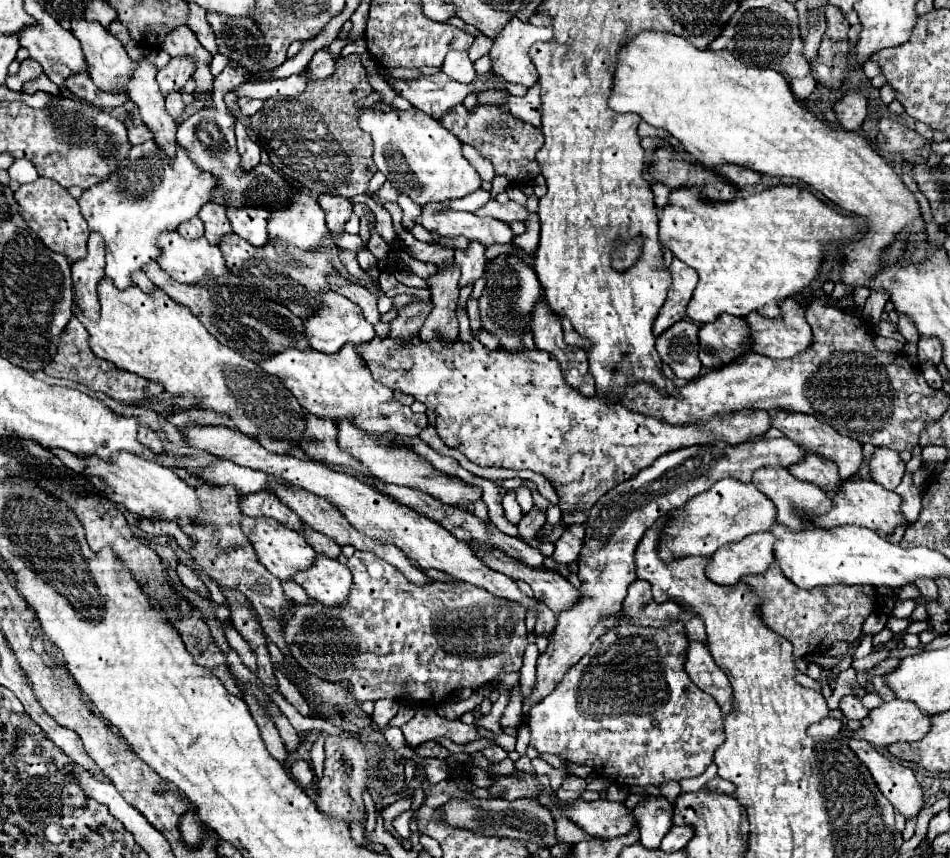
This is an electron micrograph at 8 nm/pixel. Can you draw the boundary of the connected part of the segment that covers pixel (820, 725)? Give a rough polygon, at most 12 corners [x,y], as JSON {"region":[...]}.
{"region":[[825,718],[811,724],[809,734],[815,738],[835,738],[841,720]]}

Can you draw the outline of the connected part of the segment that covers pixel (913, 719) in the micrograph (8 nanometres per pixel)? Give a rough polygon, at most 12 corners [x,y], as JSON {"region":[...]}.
{"region":[[891,700],[843,736],[873,746],[917,742],[929,716],[913,702]]}

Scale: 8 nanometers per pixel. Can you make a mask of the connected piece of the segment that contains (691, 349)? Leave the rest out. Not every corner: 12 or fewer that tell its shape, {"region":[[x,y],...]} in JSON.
{"region":[[679,320],[655,342],[677,378],[701,372],[697,324]]}

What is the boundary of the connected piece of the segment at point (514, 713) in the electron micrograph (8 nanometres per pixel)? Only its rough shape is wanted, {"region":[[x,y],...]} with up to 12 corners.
{"region":[[521,684],[511,688],[511,700],[501,716],[501,726],[517,728],[521,722]]}

